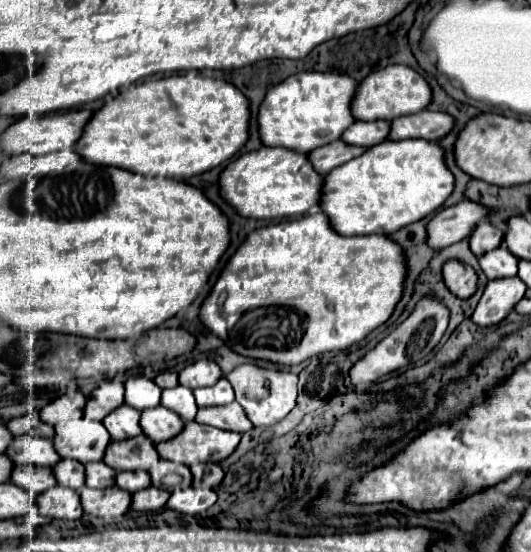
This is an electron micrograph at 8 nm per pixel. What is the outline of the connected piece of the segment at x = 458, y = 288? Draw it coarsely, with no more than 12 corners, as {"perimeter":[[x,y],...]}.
{"perimeter":[[450,259],[444,281],[456,297],[476,291],[478,275],[470,265]]}

